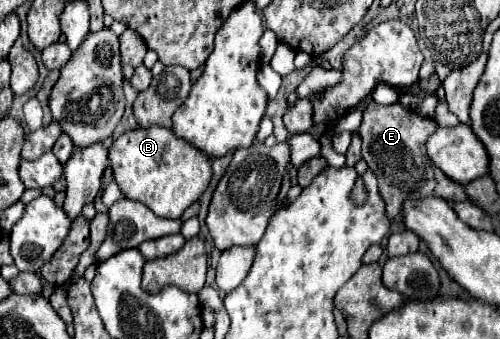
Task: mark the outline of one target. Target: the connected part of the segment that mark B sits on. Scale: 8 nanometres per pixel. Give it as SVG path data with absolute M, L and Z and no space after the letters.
M160 125L124 131L108 145L108 159L124 197L144 203L166 219L180 219L186 207L200 199L212 177L210 159Z

